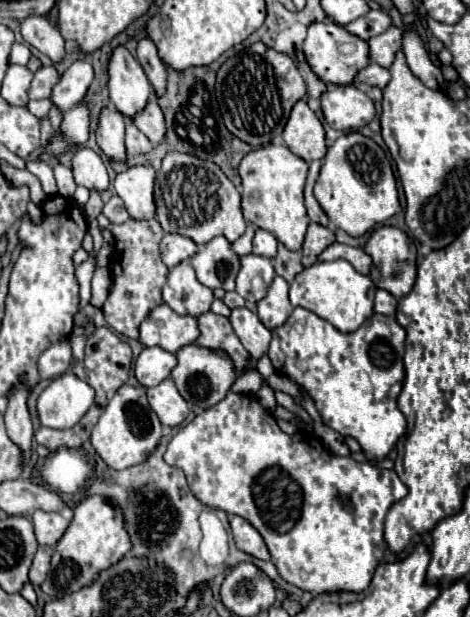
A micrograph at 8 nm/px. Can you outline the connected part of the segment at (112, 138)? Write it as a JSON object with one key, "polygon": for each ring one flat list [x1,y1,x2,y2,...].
{"polygon":[[107,105,99,113,99,127,97,127,97,145,107,157,113,157,117,161,125,161,125,117,113,107]]}

